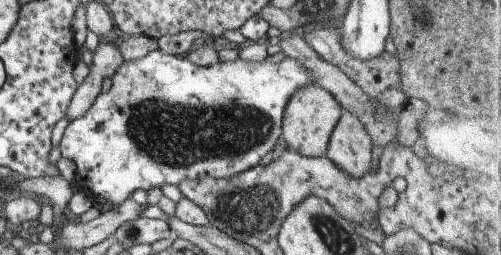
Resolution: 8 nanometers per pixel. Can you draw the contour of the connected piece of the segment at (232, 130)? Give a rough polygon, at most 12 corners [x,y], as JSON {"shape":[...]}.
{"shape":[[289,58],[123,60],[59,151],[91,203],[228,179],[280,136]]}

